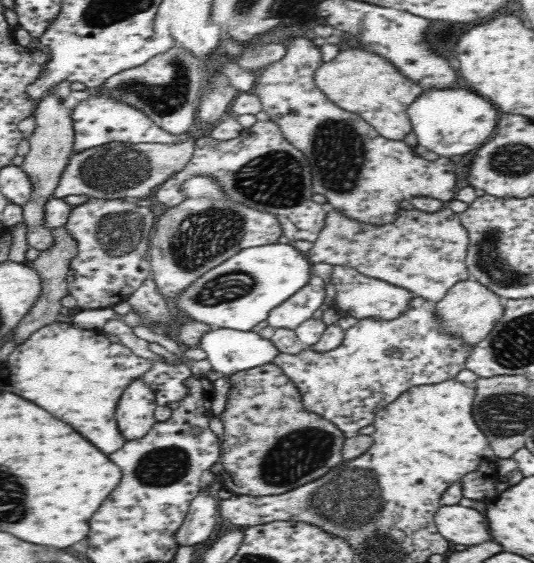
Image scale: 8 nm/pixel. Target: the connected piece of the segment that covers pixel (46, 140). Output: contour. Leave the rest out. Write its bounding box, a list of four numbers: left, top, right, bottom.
[21,93,73,250]

